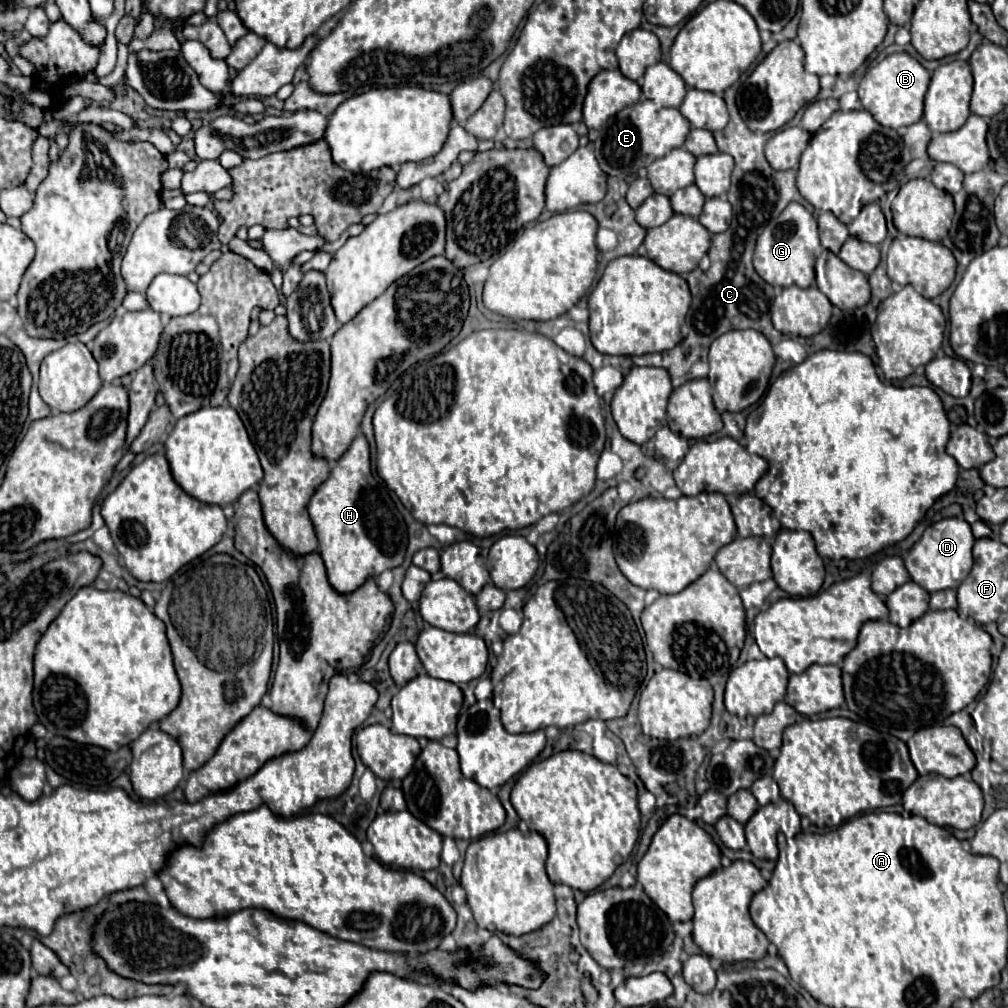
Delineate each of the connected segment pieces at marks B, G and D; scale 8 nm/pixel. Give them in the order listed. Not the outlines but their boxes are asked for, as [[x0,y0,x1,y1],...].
[[857,53,929,129],[753,203,821,287],[905,517,975,593]]

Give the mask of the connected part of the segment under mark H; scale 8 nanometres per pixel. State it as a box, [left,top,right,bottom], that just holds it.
[307,433,407,593]

